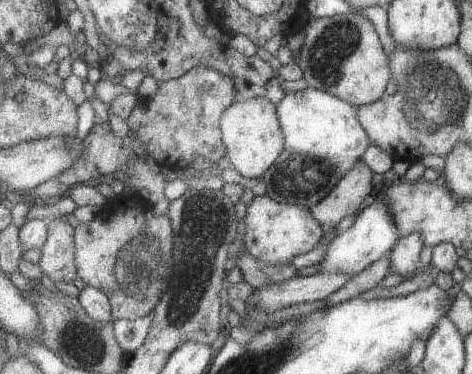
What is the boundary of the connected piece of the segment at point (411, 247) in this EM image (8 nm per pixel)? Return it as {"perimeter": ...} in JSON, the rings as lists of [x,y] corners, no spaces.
{"perimeter":[[[410,233],[406,237],[399,237],[389,250],[390,269],[388,269],[388,273],[410,278],[422,265],[419,259],[422,248],[420,233]]]}

